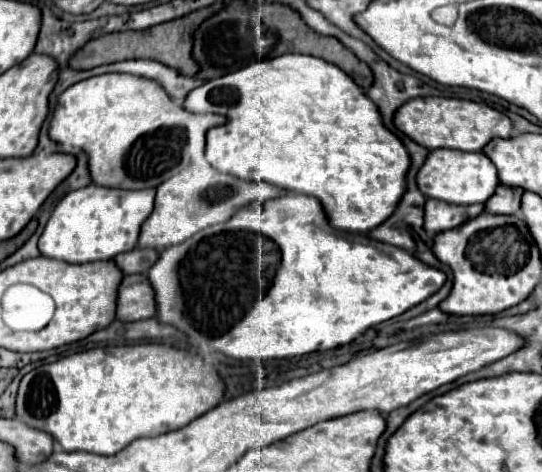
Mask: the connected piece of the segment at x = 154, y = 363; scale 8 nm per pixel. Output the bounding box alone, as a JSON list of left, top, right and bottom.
[16,344,224,456]

